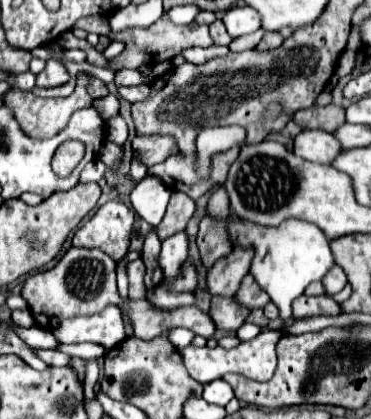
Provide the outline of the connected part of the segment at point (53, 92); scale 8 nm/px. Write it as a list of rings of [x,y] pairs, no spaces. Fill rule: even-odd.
[[[73,76],[66,84],[49,89],[40,89],[34,88],[32,92],[34,94],[39,94],[39,96],[45,96],[45,98],[51,98],[51,96],[69,96],[69,94],[73,94],[76,86],[76,77]]]

